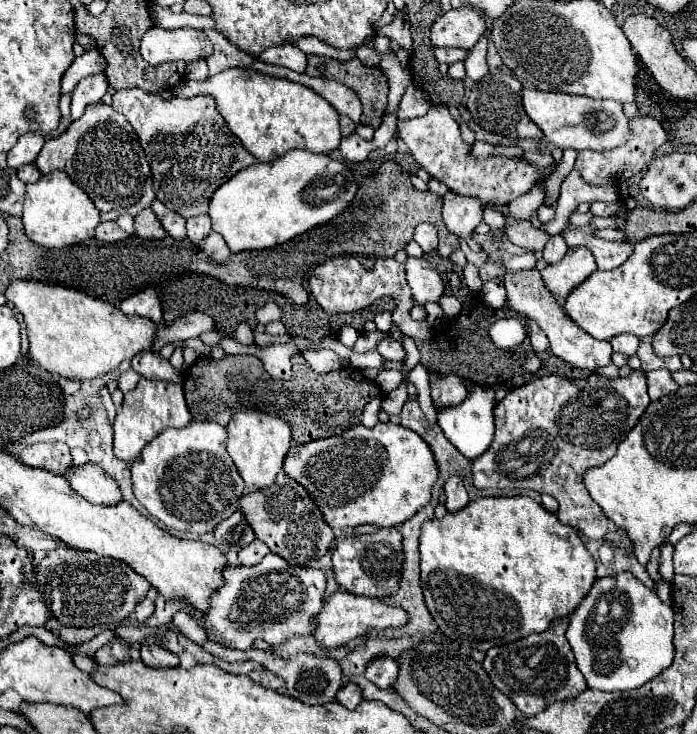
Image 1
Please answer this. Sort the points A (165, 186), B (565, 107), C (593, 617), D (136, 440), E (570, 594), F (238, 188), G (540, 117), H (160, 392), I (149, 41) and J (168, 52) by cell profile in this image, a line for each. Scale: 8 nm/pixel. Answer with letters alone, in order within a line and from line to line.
A
B G
C
D H
E
F
I J

